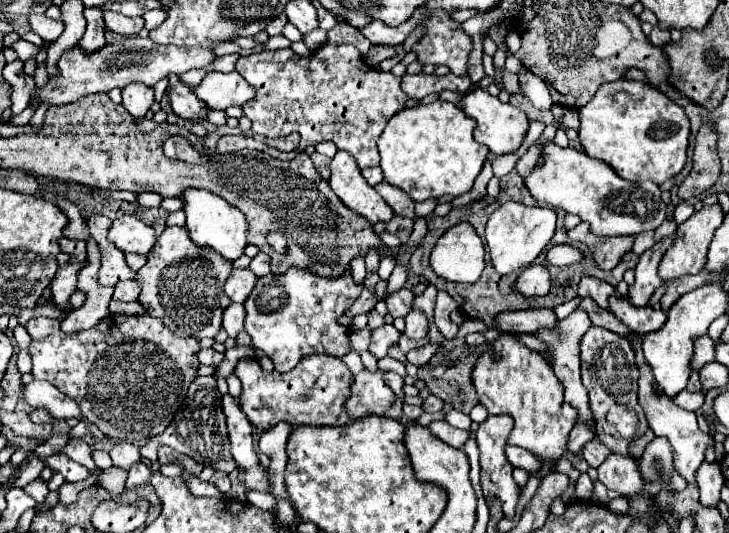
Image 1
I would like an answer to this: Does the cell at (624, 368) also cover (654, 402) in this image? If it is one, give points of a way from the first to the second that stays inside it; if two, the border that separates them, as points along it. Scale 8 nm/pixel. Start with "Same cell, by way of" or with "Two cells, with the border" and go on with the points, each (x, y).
Two cells, with the border (627, 337), (632, 344), (636, 365), (640, 374), (638, 377), (638, 403), (645, 413), (648, 428)

